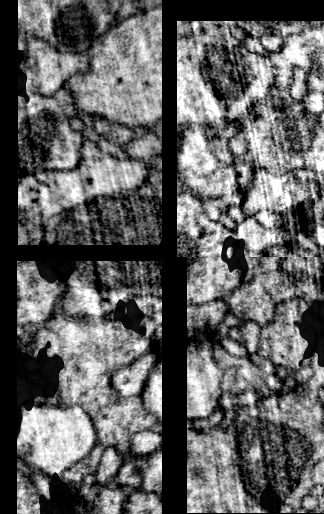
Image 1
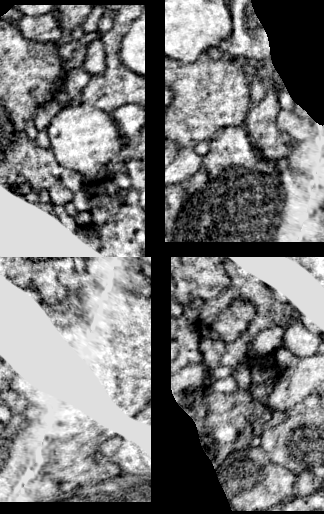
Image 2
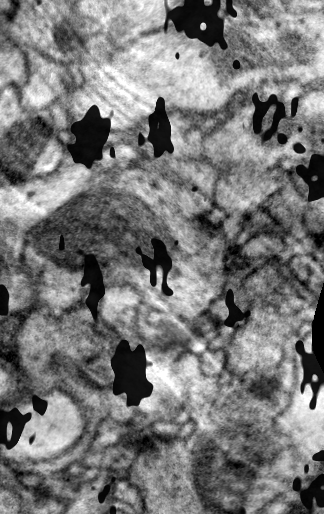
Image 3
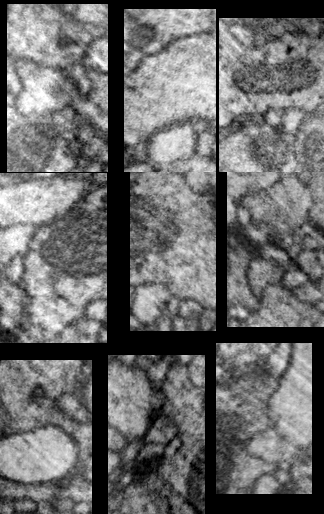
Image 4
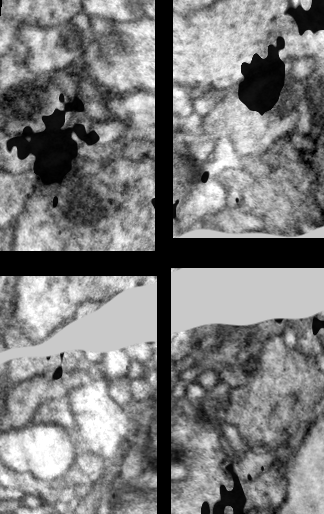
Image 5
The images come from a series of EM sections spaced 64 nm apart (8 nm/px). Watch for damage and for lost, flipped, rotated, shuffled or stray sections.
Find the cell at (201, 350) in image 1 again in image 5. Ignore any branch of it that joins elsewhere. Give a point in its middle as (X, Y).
(100, 426)

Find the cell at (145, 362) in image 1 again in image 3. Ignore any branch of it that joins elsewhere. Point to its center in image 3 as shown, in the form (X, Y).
(94, 371)

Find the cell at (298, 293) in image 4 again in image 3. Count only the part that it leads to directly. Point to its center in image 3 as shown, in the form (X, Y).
(290, 305)

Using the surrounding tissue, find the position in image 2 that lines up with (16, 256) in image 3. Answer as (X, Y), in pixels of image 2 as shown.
(282, 162)

